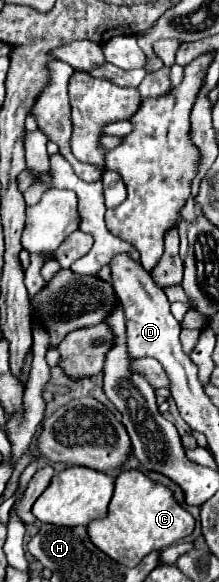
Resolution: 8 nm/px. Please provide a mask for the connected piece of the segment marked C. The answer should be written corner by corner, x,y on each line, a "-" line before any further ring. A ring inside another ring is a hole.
123,470
115,480
115,492
109,502
109,514
87,526
89,538
107,556
125,566
137,566
149,552
161,550
189,536
195,528
195,518
175,500
173,492
153,482
141,470

